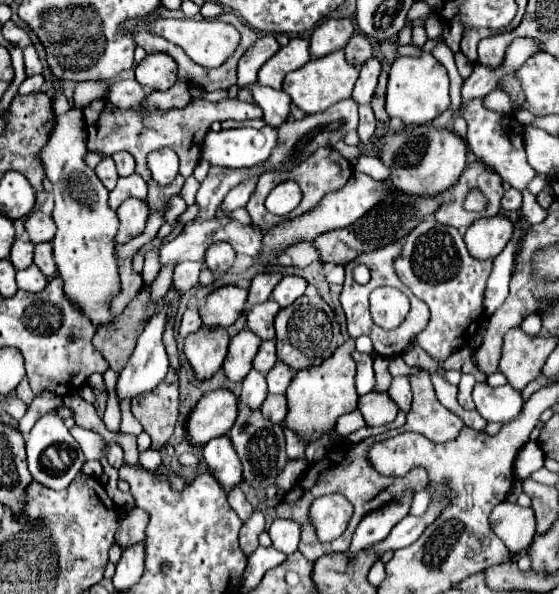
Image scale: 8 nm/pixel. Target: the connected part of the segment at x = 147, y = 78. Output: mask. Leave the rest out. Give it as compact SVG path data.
M162 52L148 54L136 68L136 80L152 90L168 90L178 80L178 64Z

